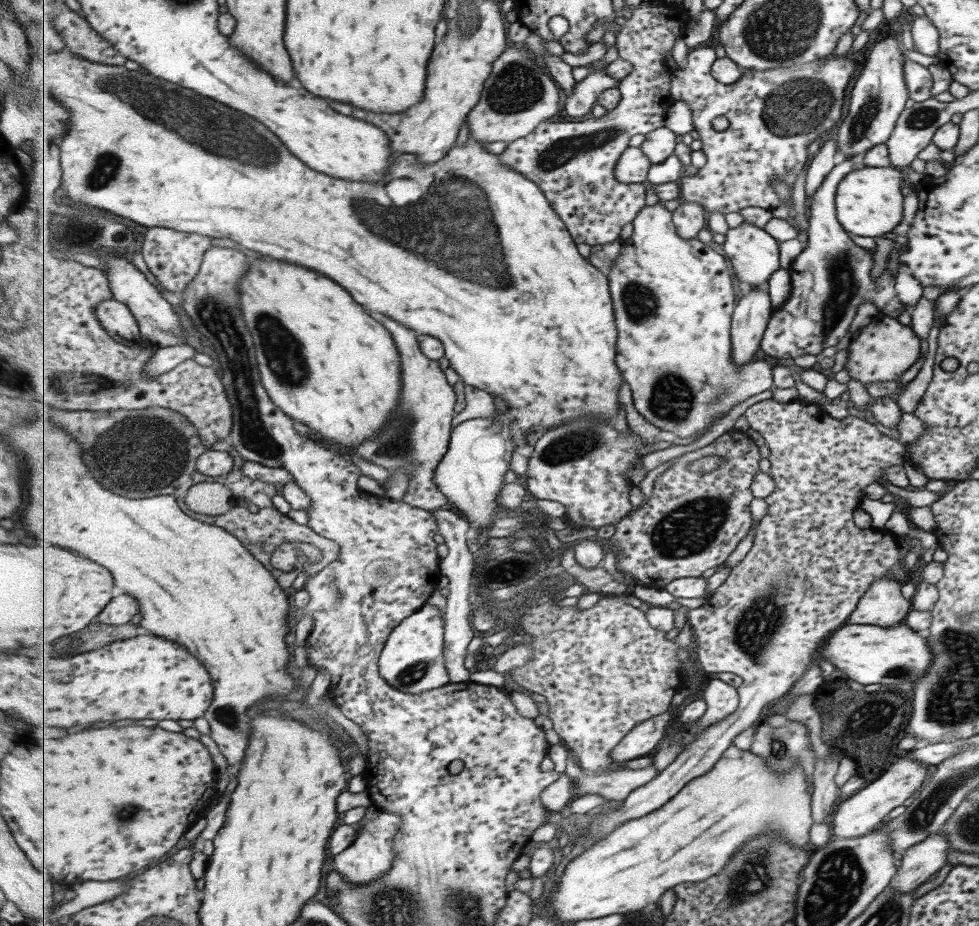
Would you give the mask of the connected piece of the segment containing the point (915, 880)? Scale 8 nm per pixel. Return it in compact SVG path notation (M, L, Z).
M940 830L925 840L906 848L887 888L898 893L909 893L928 880L946 864L945 854L950 850L945 834Z

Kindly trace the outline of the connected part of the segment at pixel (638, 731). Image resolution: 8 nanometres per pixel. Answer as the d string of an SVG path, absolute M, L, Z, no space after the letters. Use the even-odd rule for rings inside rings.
M668 710L665 714L654 716L638 724L617 746L612 750L612 759L615 762L641 758L654 755L659 742L665 736L669 722L673 720L673 712Z

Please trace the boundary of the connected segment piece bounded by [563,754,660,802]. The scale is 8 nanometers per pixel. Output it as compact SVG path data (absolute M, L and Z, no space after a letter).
M569 754L565 760L563 773L573 782L574 797L601 794L608 801L624 802L636 788L651 782L660 772L654 758L654 762L643 770L621 767L618 771L597 775L585 772L581 768L578 758Z

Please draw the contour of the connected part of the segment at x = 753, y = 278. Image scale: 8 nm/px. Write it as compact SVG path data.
M743 222L738 227L729 229L725 236L724 250L730 258L734 271L741 281L740 288L753 288L761 282L768 282L772 274L782 268L780 261L780 241L771 236L764 227L759 228L751 222Z

